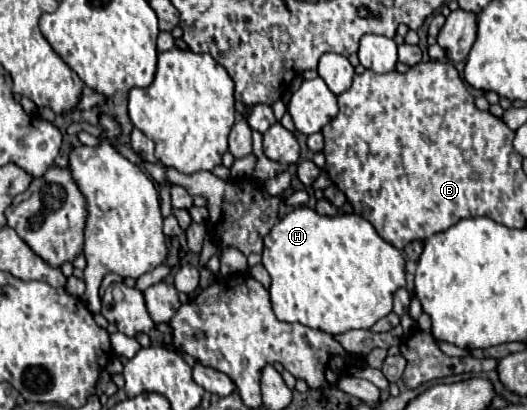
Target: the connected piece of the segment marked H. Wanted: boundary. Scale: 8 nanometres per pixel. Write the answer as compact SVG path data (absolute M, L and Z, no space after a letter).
M297 207L273 225L265 237L263 267L271 275L271 303L279 321L301 323L325 333L345 333L351 329L369 329L375 321L389 315L393 295L405 287L405 259L399 249L385 243L373 225L359 215L325 217L309 207Z

